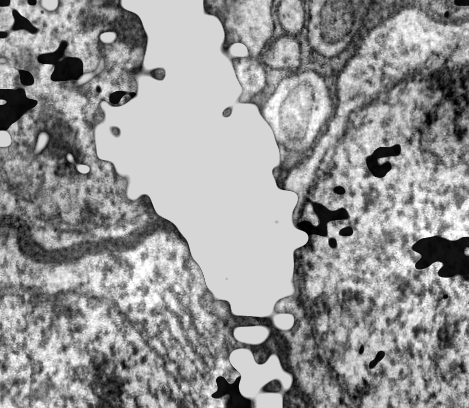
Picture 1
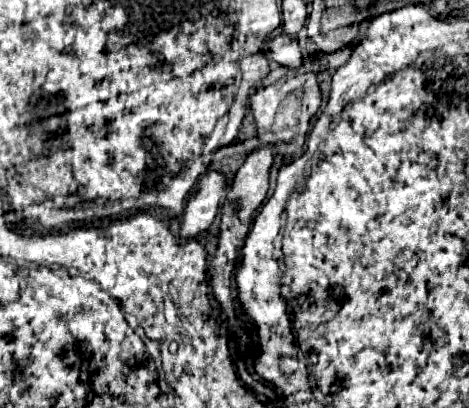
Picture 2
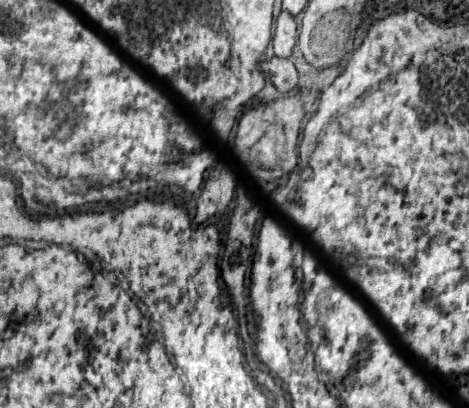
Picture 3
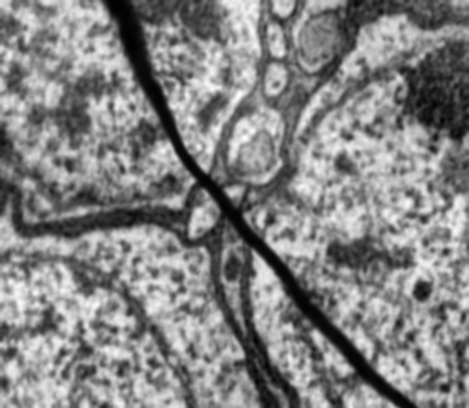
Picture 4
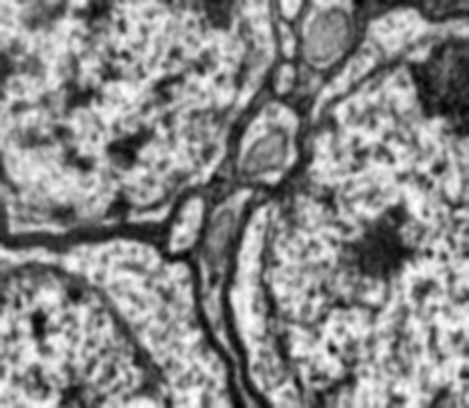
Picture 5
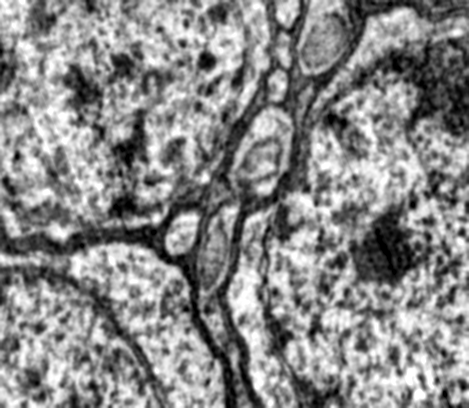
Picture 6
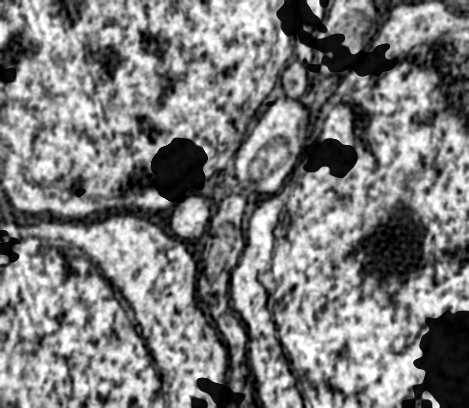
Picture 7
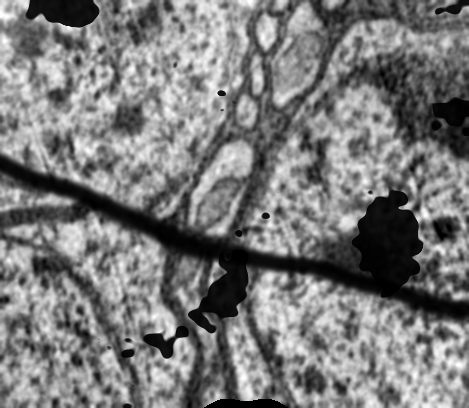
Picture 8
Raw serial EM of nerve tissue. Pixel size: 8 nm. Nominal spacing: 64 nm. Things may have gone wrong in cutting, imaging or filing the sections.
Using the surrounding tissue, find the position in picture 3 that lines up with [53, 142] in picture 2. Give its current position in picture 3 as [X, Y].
[70, 122]

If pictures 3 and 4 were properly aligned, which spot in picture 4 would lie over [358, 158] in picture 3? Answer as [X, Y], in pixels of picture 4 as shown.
[345, 161]

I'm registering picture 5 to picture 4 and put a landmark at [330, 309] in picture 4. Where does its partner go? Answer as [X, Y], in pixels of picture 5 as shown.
[346, 298]

